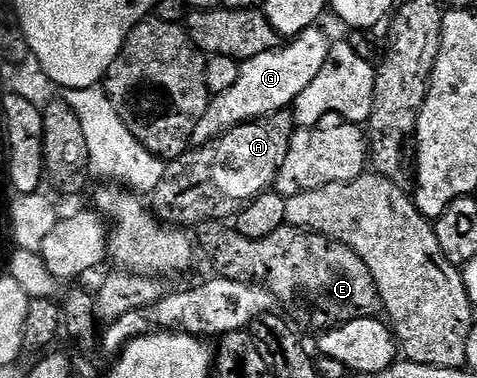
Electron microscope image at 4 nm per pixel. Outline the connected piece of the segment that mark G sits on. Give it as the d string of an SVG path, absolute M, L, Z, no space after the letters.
M321 28L304 30L296 38L286 41L271 52L263 52L263 56L255 56L241 63L239 80L235 80L227 92L212 95L207 112L203 112L203 120L193 133L193 142L198 147L210 145L214 140L226 134L232 126L242 126L245 122L256 122L276 110L289 110L293 102L319 76L319 68L329 55L331 38Z

